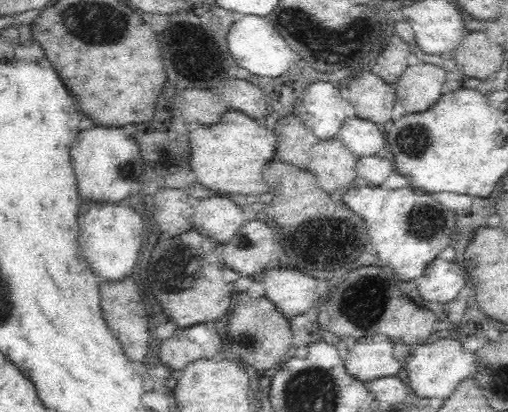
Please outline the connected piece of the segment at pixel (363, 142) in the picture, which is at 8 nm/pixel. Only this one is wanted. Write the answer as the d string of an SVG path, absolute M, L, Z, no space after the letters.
M357 116L344 121L336 138L340 139L357 157L374 156L386 144L385 134L376 127L375 122L362 120Z

